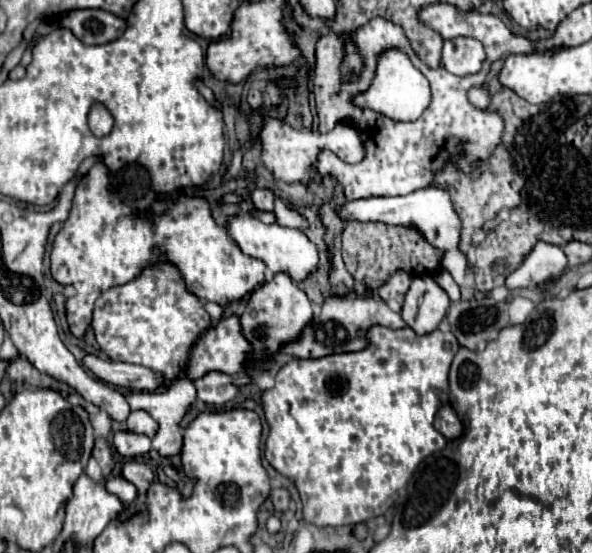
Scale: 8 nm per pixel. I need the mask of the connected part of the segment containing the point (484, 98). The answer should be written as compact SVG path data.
M473 87L469 91L469 101L471 101L471 105L475 105L479 109L485 109L489 105L489 91L483 89L483 87Z

